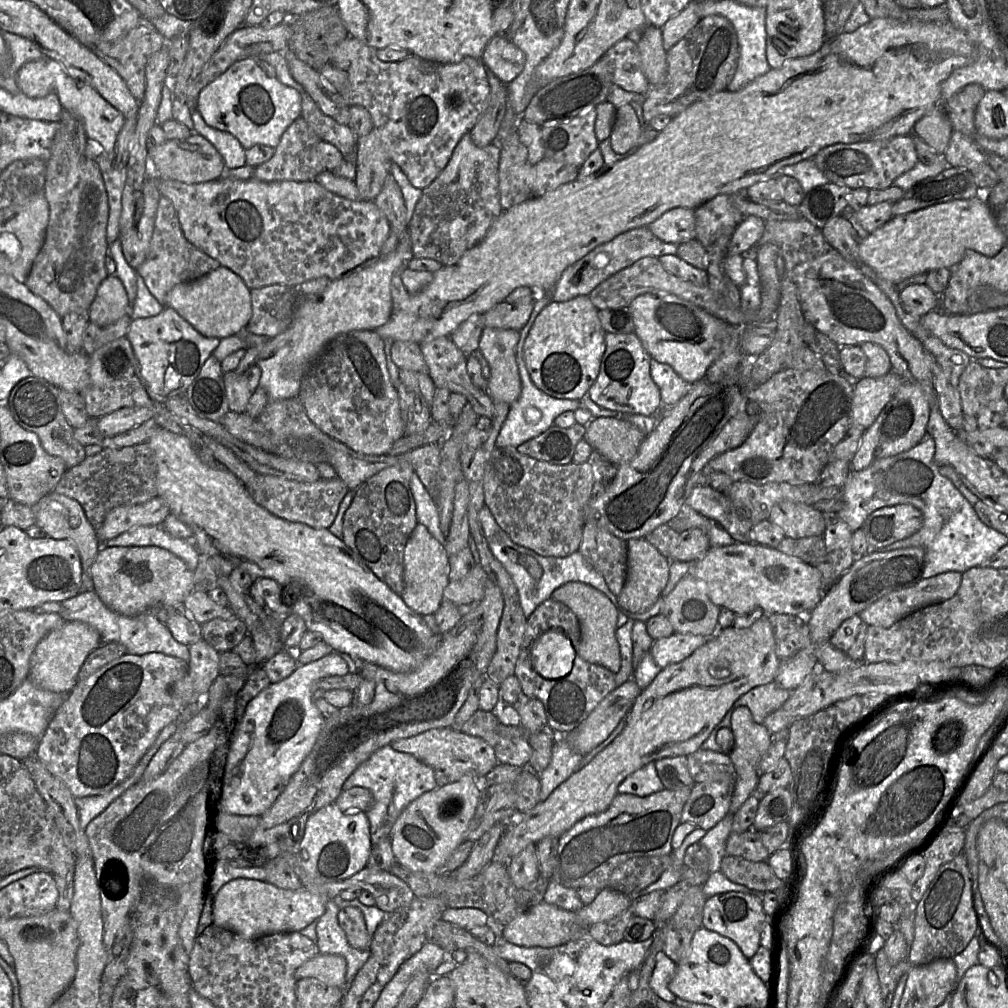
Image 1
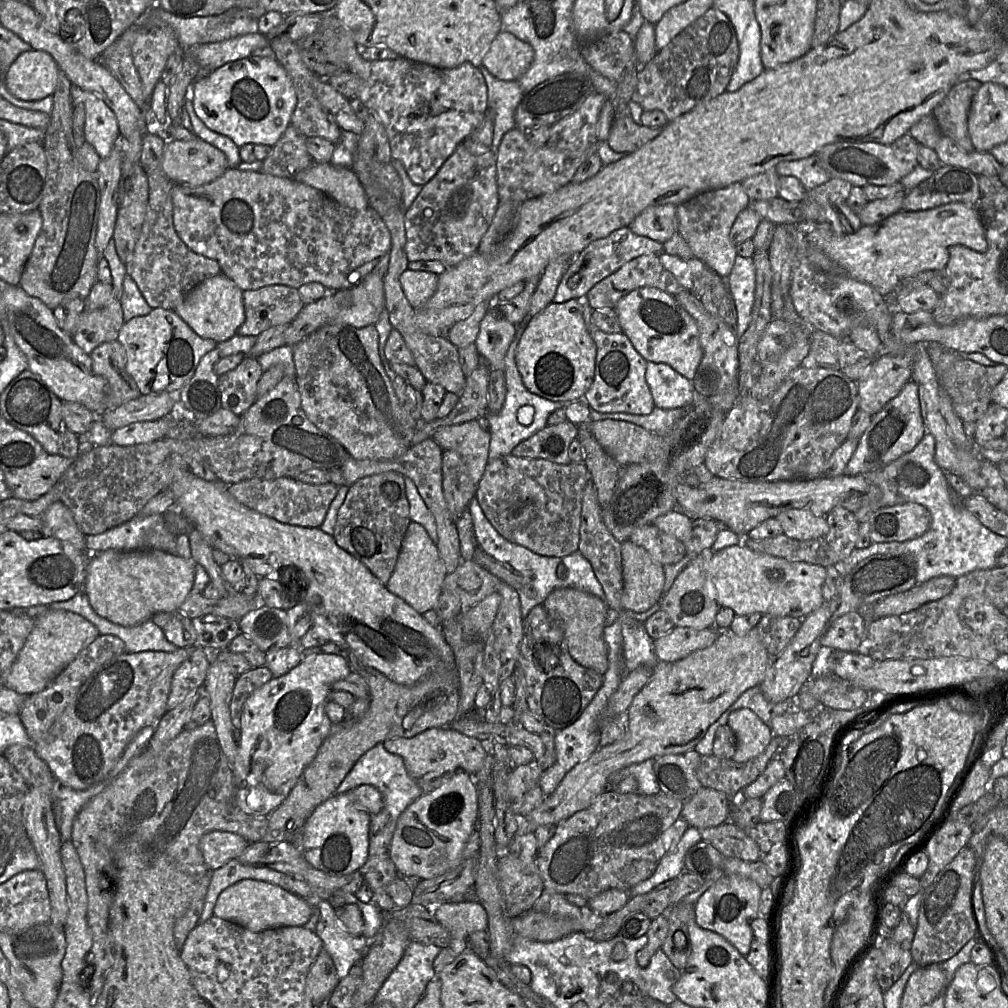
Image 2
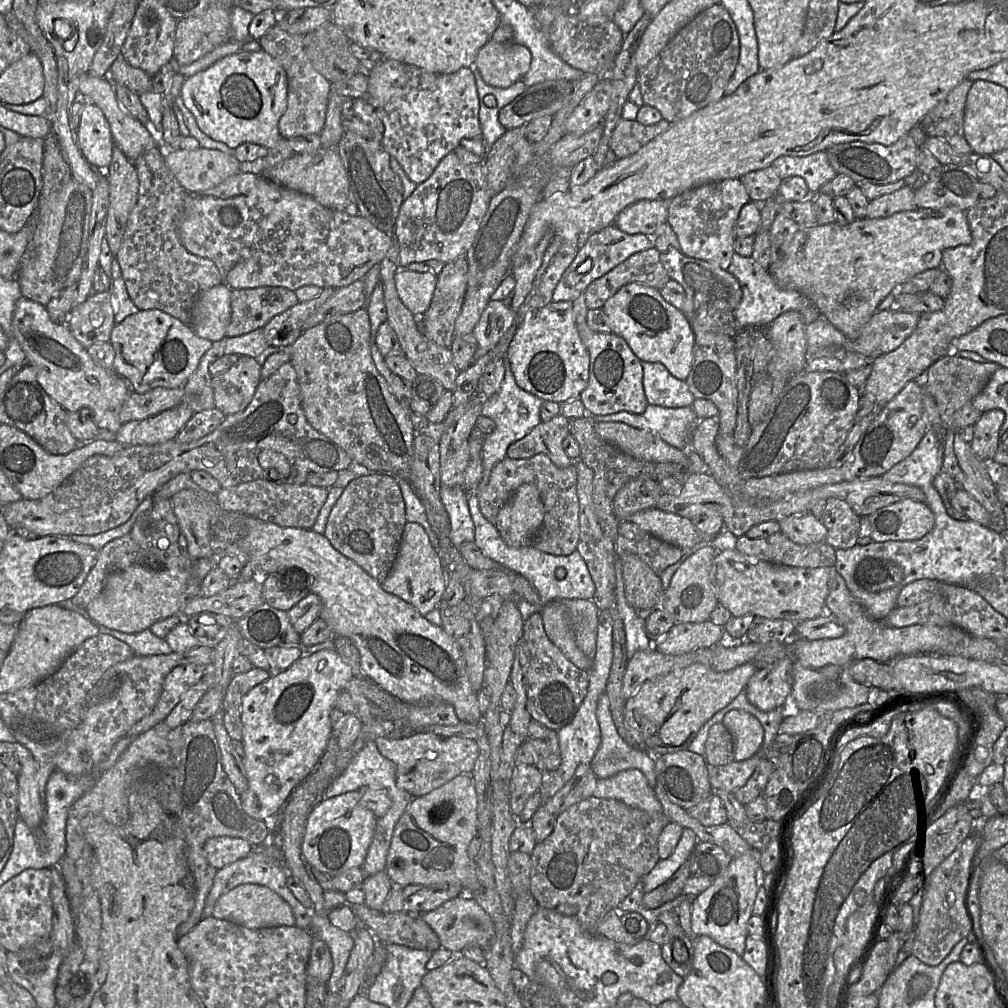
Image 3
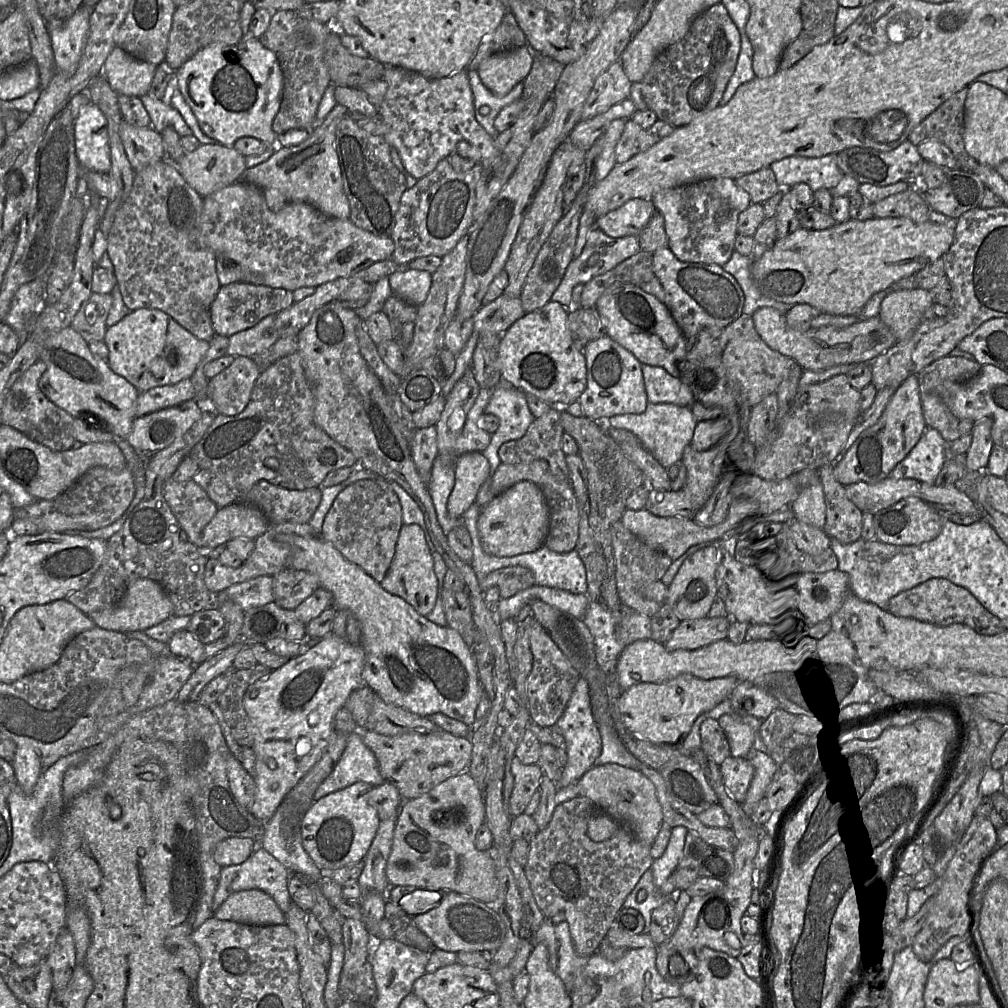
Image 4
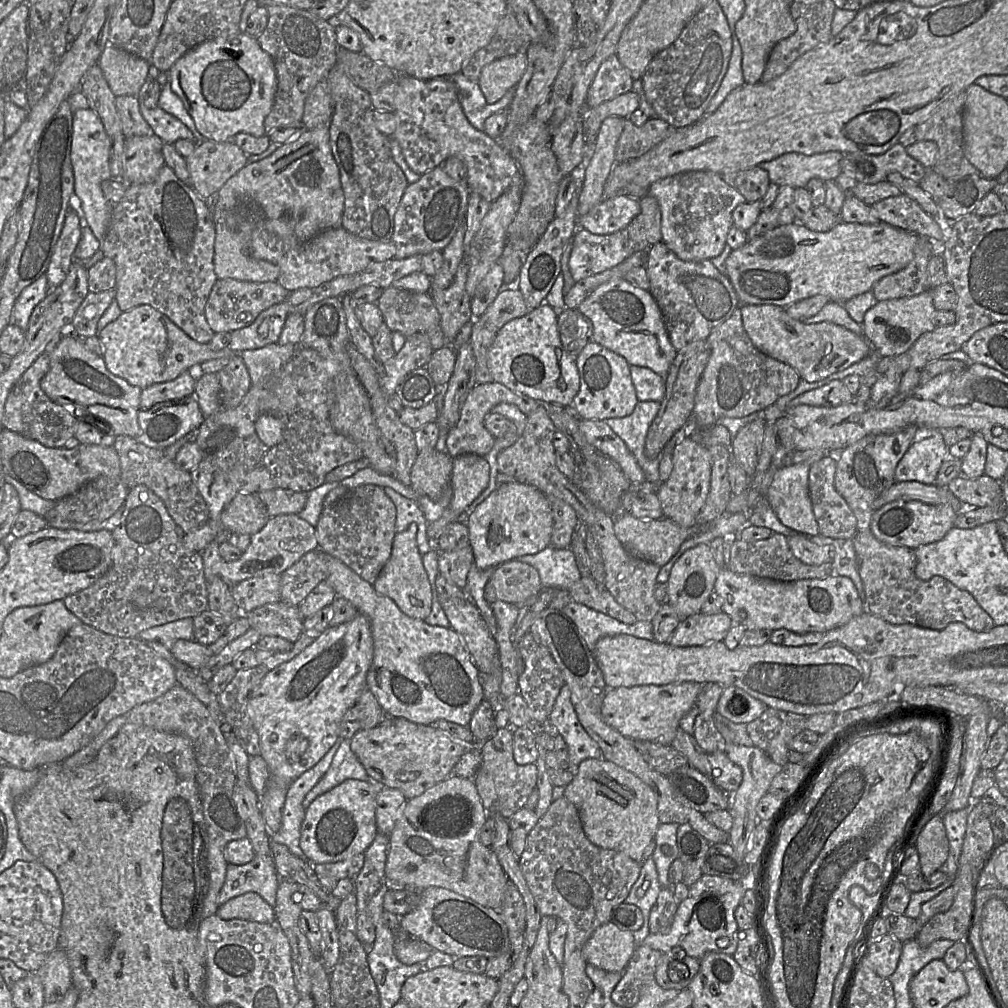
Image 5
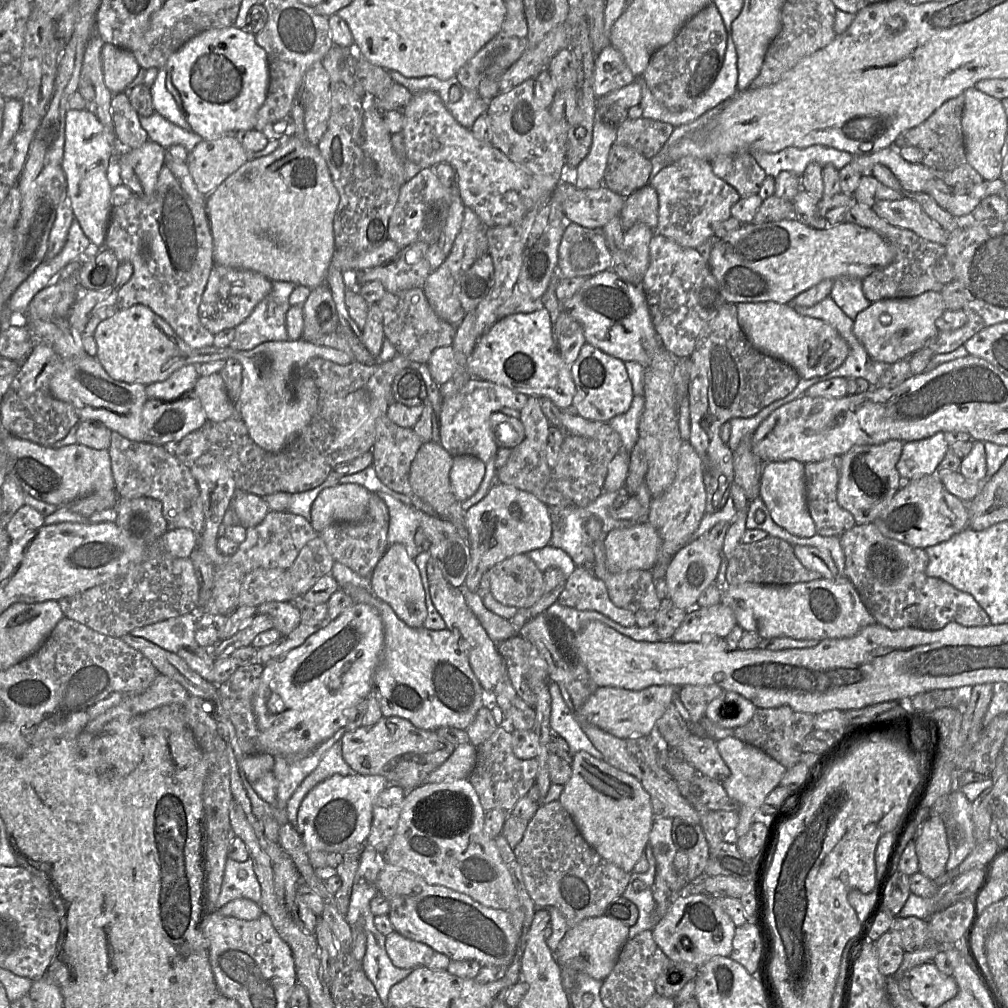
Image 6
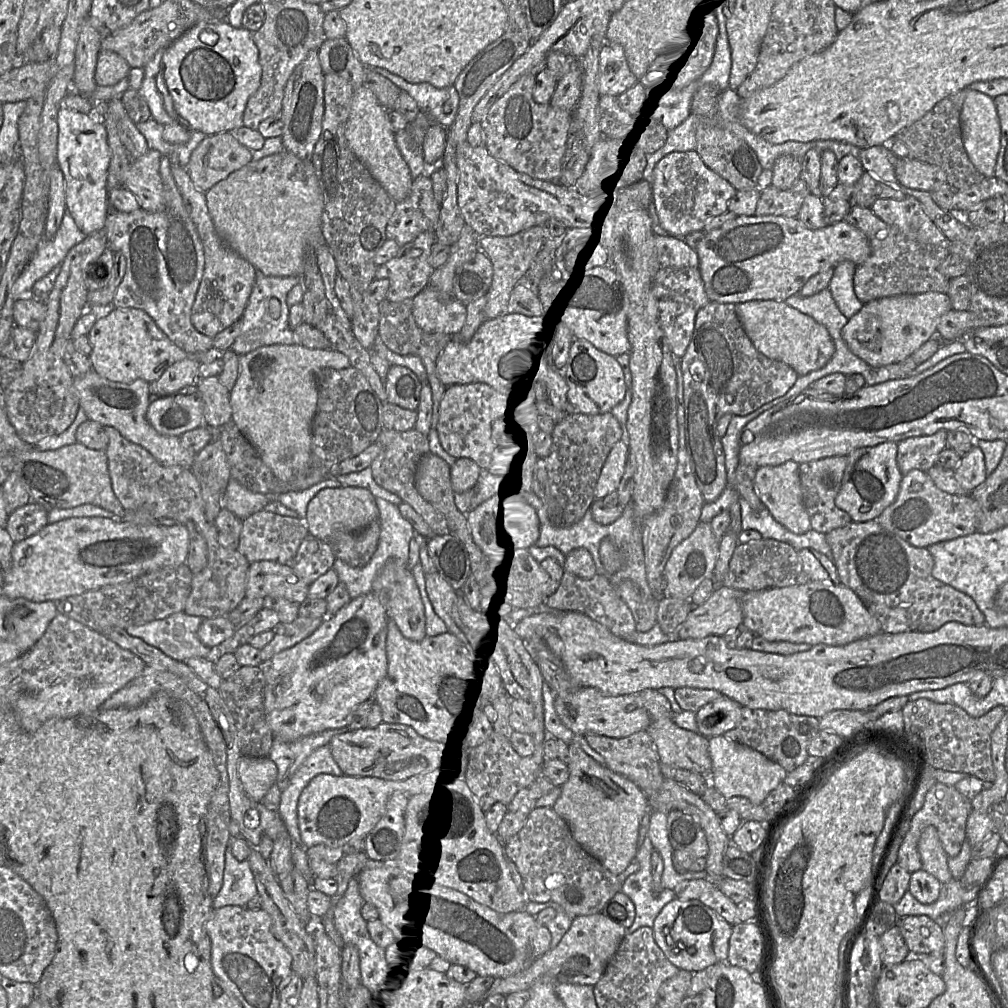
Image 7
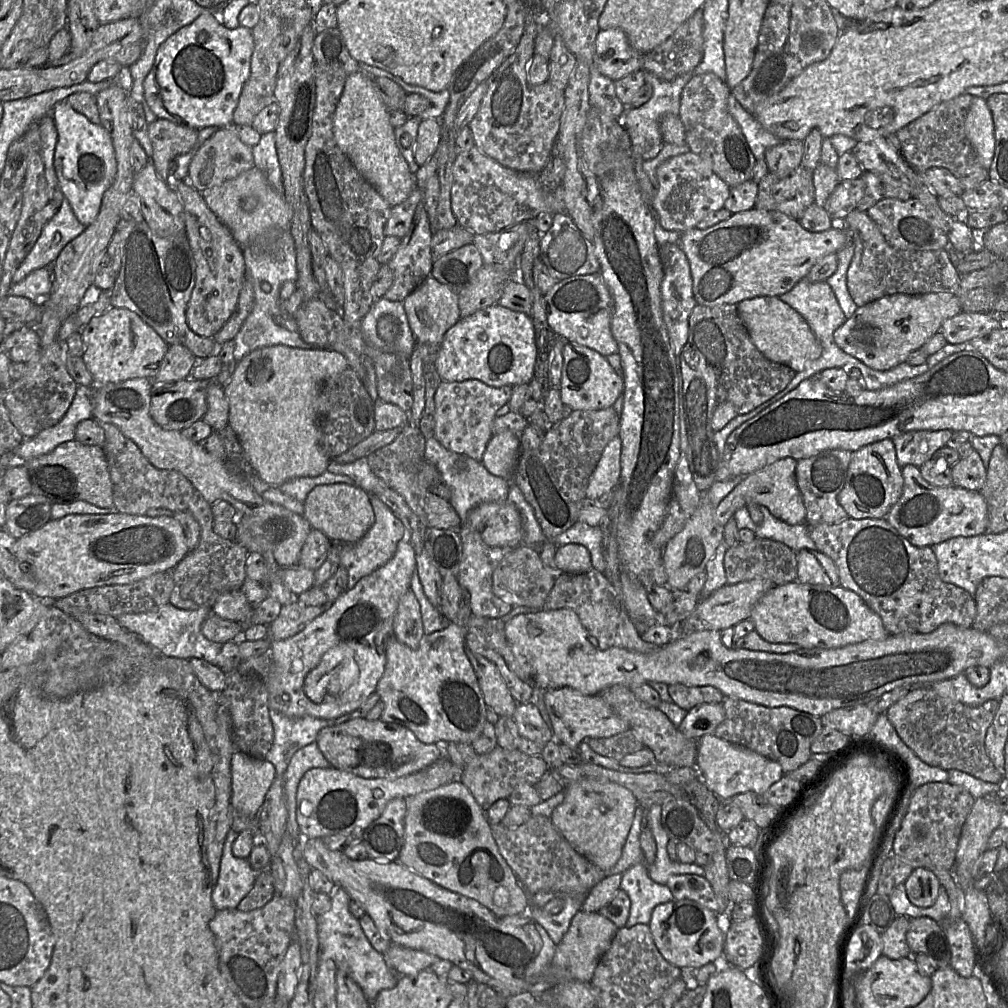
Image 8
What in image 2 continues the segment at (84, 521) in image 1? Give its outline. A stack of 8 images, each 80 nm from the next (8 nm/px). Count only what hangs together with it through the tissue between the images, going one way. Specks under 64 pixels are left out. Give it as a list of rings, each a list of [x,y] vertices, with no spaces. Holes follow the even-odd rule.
[[[61,501],[52,503],[43,517],[43,536],[52,536],[71,543],[77,550],[90,555],[85,534],[78,528],[70,509]]]

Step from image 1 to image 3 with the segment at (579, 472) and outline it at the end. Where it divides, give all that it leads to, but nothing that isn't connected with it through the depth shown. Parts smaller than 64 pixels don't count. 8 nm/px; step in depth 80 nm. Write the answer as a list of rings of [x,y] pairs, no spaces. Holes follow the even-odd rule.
[[[537,454],[528,459],[505,457],[491,470],[488,483],[476,490],[480,511],[484,517],[495,524],[500,509],[509,502],[522,484],[534,484],[544,506],[544,519],[541,527],[532,538],[530,545],[543,552],[568,556],[577,550],[580,536],[579,499],[577,495],[577,472],[572,461],[566,468],[557,467],[547,456]]]

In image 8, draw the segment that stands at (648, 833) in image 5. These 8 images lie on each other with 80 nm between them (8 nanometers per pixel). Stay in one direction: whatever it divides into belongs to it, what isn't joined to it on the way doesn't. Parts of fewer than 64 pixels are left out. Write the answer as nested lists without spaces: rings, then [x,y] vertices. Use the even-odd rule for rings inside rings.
[[[585,778],[564,790],[565,798],[551,820],[572,848],[602,870],[613,867],[622,850],[634,820],[638,801],[627,788],[613,783]]]

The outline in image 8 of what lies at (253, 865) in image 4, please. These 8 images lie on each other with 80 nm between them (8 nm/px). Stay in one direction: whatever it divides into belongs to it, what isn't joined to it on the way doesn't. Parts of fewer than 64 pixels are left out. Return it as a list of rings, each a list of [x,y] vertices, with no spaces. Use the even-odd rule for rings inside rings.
[[[230,828],[225,838],[219,877],[211,894],[216,910],[237,908],[241,900],[253,888],[258,874],[252,869],[247,859],[233,855],[232,844],[237,836],[238,832]]]

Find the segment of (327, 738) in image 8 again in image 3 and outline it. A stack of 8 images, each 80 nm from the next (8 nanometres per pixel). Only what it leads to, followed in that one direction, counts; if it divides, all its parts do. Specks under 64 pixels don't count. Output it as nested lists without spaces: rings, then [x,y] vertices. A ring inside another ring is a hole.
[[[427,731],[401,739],[378,737],[373,742],[381,755],[395,764],[396,785],[414,798],[430,793],[460,774],[471,774],[479,755],[479,747],[472,739],[442,737]]]

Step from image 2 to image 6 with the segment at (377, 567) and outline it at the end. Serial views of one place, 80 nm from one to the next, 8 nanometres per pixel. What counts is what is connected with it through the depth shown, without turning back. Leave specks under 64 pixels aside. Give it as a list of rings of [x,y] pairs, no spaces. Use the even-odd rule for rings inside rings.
[[[371,493],[369,503],[368,503],[367,512],[362,519],[360,519],[359,521],[356,521],[356,522],[336,522],[336,523],[333,523],[333,524],[329,525],[328,527],[326,527],[321,533],[319,533],[318,536],[322,537],[322,539],[324,540],[324,542],[327,546],[327,549],[328,549],[329,553],[331,554],[331,556],[333,557],[334,561],[339,562],[339,563],[347,566],[348,568],[350,568],[351,570],[353,570],[354,572],[356,572],[357,574],[359,574],[362,577],[369,577],[370,581],[371,581],[371,575],[372,575],[375,567],[377,566],[378,562],[383,557],[383,555],[385,554],[387,549],[390,547],[387,544],[388,528],[389,528],[389,511],[388,511],[388,508],[387,508],[385,502],[378,496],[377,493]]]

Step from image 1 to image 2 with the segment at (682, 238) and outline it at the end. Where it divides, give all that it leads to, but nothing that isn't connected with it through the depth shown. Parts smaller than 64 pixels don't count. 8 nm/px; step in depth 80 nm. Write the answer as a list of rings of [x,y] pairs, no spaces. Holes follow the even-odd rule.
[[[664,204],[645,208],[629,225],[637,235],[664,243],[678,233],[677,205]]]

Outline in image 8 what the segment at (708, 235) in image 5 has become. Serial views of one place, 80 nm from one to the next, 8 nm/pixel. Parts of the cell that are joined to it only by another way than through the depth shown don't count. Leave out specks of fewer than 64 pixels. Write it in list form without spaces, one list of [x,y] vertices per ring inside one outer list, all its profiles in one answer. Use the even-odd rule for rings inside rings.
[[[692,152],[662,163],[656,170],[656,178],[654,209],[661,227],[668,231],[681,233],[696,228],[708,214],[724,208],[730,194],[731,187],[713,172],[705,160]]]

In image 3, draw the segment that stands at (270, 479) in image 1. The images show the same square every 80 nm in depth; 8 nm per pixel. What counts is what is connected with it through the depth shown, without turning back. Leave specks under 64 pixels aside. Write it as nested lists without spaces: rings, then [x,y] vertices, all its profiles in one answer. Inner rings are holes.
[[[254,480],[221,488],[216,494],[223,511],[231,511],[277,524],[281,527],[311,529],[328,495],[328,489],[309,485],[279,484],[270,480]]]

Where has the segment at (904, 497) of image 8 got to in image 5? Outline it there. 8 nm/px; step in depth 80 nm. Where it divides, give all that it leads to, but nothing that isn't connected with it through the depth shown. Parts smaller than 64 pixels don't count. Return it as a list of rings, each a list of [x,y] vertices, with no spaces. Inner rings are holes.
[[[895,500],[875,510],[870,530],[880,541],[915,549],[941,540],[955,526],[958,512],[949,505],[930,505],[916,500]]]

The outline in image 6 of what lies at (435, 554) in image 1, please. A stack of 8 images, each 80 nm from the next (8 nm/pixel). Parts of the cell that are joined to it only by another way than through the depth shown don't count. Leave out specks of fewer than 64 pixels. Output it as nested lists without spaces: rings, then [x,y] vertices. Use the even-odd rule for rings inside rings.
[[[395,543],[387,549],[371,575],[370,584],[373,593],[386,602],[406,625],[412,628],[424,625],[427,617],[425,591],[419,569],[404,545]]]

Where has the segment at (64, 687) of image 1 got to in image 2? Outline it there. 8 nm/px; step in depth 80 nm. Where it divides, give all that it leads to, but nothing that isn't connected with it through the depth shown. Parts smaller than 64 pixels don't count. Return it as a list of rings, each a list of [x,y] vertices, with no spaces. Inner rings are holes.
[[[48,609],[35,618],[34,627],[12,665],[5,688],[25,696],[42,691],[99,635],[96,626],[81,615]]]

